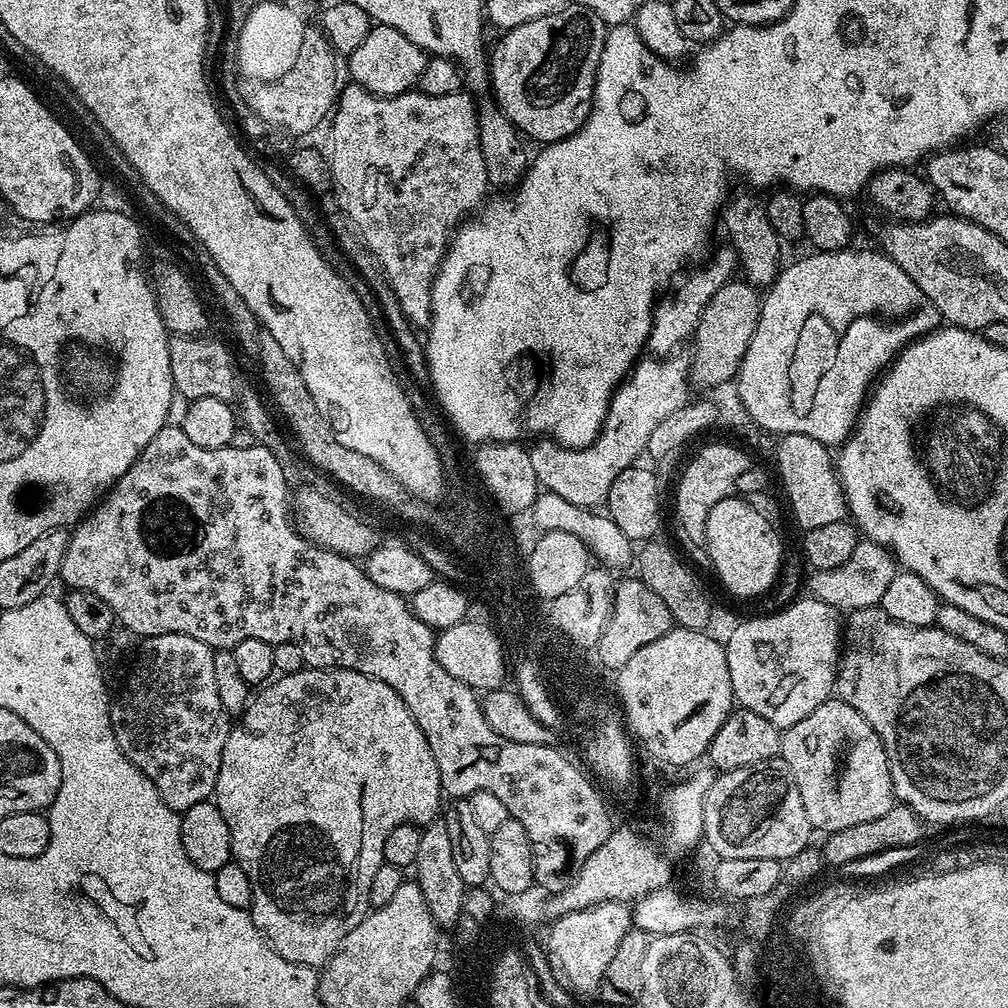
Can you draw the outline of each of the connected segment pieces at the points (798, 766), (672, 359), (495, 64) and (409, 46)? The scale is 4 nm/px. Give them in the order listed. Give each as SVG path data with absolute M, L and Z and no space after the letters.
M830 698L802 722L783 729L779 759L802 794L806 818L817 833L827 834L882 818L894 803L888 755L880 736L854 706Z
M677 350L671 353L667 357L663 358L646 358L642 361L639 361L634 367L632 372L625 377L623 383L618 387L611 398L611 402L608 404L607 417L603 422L603 430L600 432L598 438L590 447L584 448L561 448L560 444L551 438L542 438L538 441L535 441L531 445L529 452L531 454L531 462L533 463L534 474L538 478L540 485L543 489L546 489L549 492L554 492L562 496L568 502L572 502L575 505L580 507L594 508L597 507L596 504L600 505L607 499L610 486L613 485L613 480L622 472L622 470L631 467L637 460L635 460L640 454L641 456L645 453L647 449L650 434L654 432L654 427L658 426L659 422L662 422L663 419L669 414L674 414L675 410L681 409L686 403L689 403L691 394L688 388L691 381L691 357L682 350Z
M570 6L558 10L554 14L546 14L542 18L534 18L534 22L526 22L517 28L509 28L503 33L504 36L496 44L496 49L490 52L490 92L494 97L496 107L502 109L506 114L506 118L510 118L510 122L518 129L529 141L540 140L541 145L553 144L562 138L566 138L570 134L577 132L579 128L587 122L588 116L592 112L592 95L596 89L596 71L598 70L598 62L602 58L602 50L604 49L604 38L606 35L606 25L602 18L598 18L598 14L594 14L594 10L583 8L582 6Z
M376 24L362 46L354 50L351 56L347 57L348 72L352 75L351 83L373 92L375 96L397 96L403 92L413 91L420 83L420 76L429 57L415 44L406 38L398 30L394 30L385 24Z

